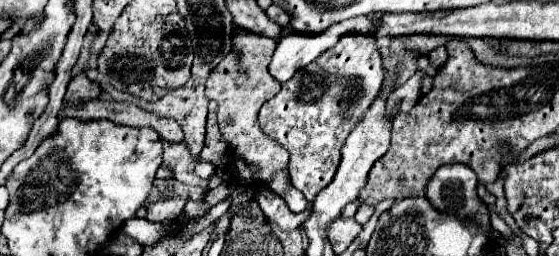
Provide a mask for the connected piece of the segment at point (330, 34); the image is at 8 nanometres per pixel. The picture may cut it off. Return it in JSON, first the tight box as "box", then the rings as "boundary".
{"box":[269,16,373,82],"boundary":[[[357,16],[351,20],[343,20],[333,24],[331,28],[327,28],[323,34],[287,34],[279,40],[275,54],[271,58],[269,64],[269,72],[273,72],[273,76],[279,82],[287,82],[299,68],[311,64],[321,52],[333,48],[333,44],[337,44],[337,40],[353,30],[369,30],[369,24],[373,20],[369,16]]]}

